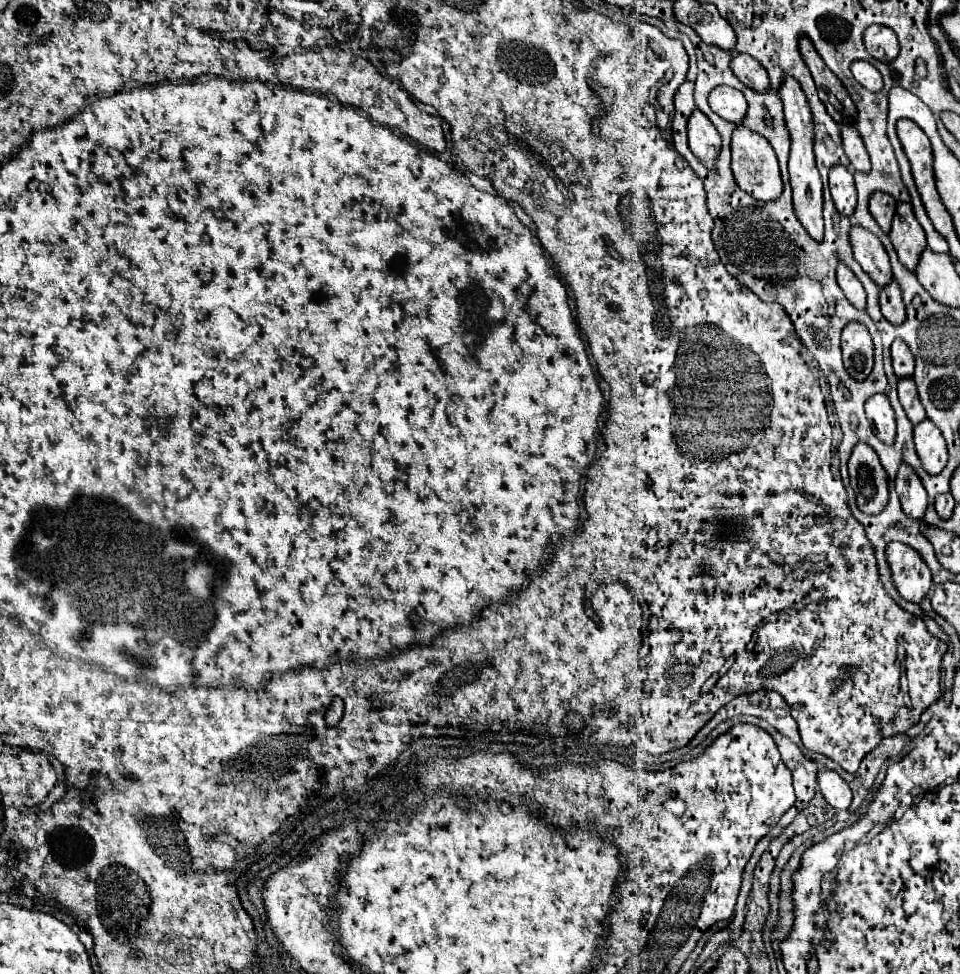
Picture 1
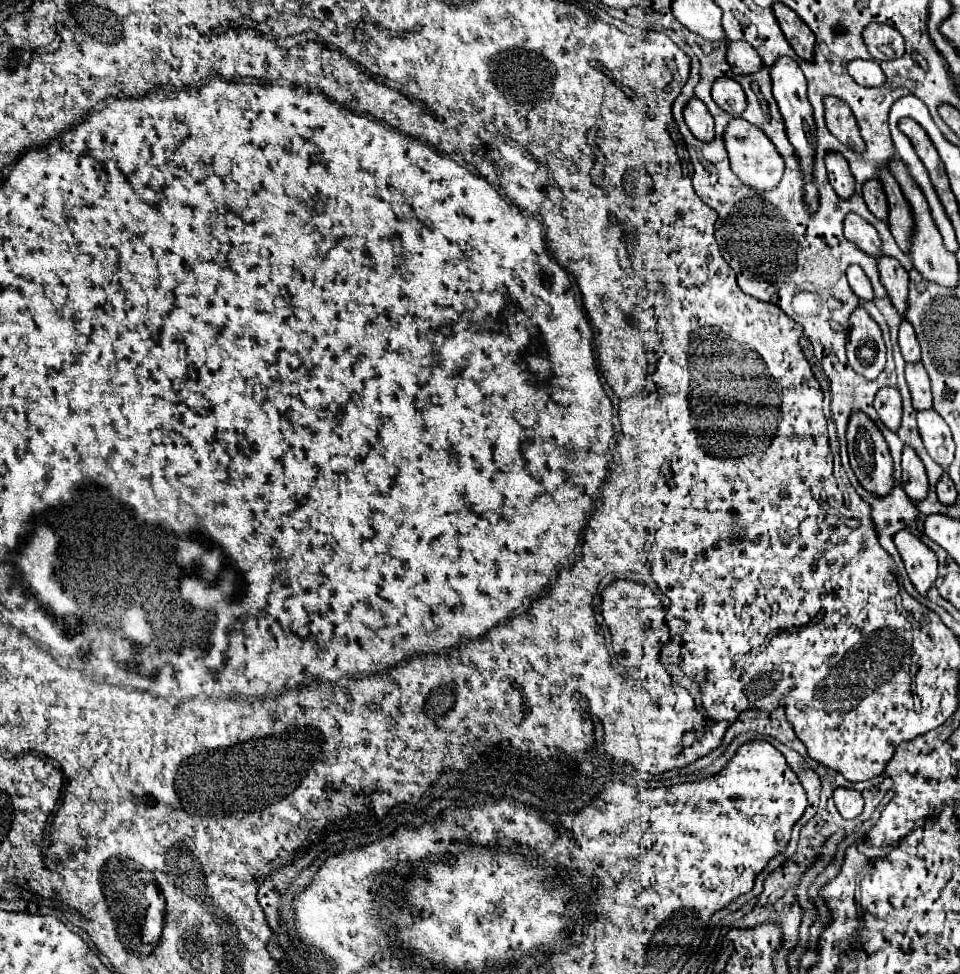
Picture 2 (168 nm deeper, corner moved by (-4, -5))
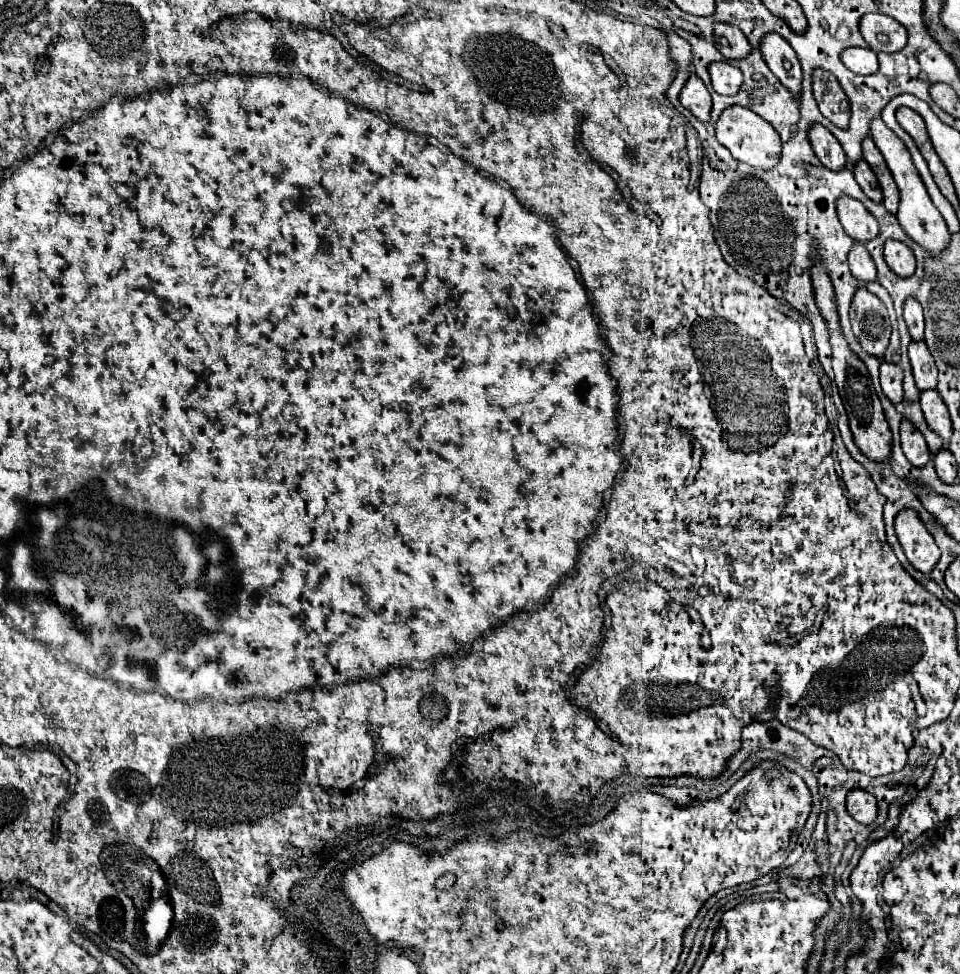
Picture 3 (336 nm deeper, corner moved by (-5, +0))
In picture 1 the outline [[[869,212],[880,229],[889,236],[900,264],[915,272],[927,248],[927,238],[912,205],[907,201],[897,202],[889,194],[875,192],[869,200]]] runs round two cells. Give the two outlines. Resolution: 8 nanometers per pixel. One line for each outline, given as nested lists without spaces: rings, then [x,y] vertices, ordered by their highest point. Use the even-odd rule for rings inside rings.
[[[875,192],[869,200],[869,212],[884,233],[889,233],[894,219],[897,201],[883,192]]]
[[[909,202],[897,203],[894,219],[891,221],[891,229],[887,236],[895,248],[900,264],[910,272],[915,272],[918,261],[921,260],[927,248],[927,238]]]

